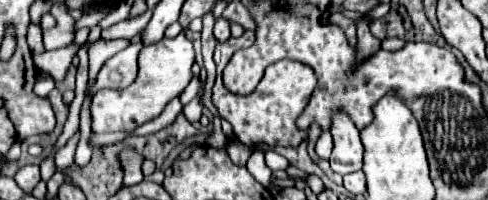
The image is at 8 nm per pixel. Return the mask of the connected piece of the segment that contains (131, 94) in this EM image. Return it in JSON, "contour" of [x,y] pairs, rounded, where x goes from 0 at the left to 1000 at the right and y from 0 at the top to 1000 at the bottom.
{"contour":[[[379,150],[359,190],[330,190],[309,230],[293,230],[281,290],[281,390],[252,450],[203,450],[186,520],[186,640],[195,665],[260,655],[273,660],[281,630],[322,590],[334,540],[363,490],[391,410],[391,330],[400,310],[400,260]]]}

